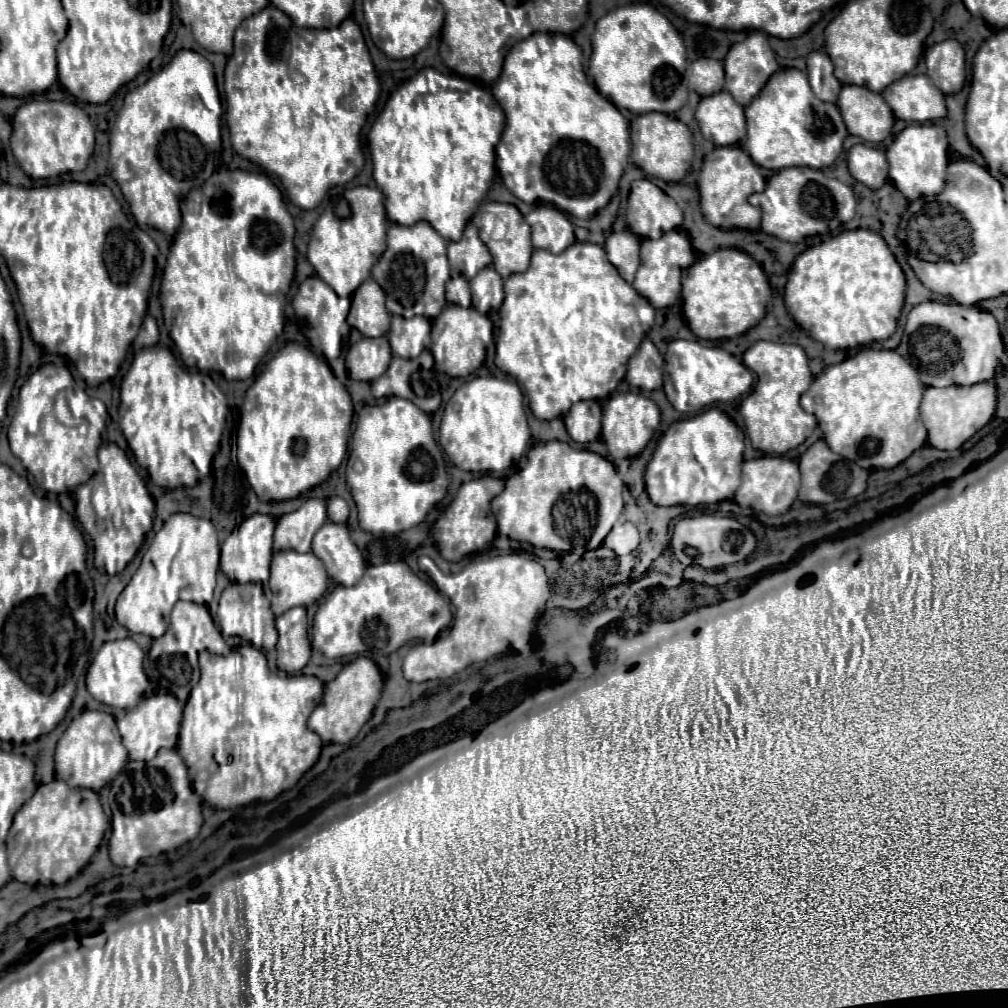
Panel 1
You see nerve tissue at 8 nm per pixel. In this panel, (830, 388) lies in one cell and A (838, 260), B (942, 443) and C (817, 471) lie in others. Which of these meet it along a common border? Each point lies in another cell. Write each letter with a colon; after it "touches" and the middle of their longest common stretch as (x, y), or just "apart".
A: touches (861, 347)
B: touches (920, 416)
C: touches (831, 449)

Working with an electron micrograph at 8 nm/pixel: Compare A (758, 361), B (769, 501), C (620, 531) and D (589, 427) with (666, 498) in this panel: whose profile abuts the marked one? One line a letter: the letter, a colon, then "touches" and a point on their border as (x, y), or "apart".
A: touches (744, 431)
B: touches (737, 488)
C: apart
D: apart

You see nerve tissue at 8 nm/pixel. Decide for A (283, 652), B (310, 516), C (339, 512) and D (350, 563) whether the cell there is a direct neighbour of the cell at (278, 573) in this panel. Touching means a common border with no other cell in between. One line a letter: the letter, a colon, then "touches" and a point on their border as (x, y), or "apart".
A: touches (296, 606)
B: touches (292, 550)
C: apart
D: touches (322, 563)

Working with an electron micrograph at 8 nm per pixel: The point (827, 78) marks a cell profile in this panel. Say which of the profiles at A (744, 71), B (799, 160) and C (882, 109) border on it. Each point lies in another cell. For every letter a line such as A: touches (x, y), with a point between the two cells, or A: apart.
A: apart
B: touches (815, 94)
C: touches (838, 94)

